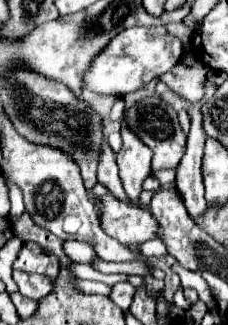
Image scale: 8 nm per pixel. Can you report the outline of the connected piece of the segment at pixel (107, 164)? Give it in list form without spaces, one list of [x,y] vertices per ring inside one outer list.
[[[102,139],[102,153],[100,153],[100,161],[98,161],[98,181],[102,185],[106,185],[114,197],[118,197],[120,201],[130,203],[122,183],[120,183],[120,177],[118,177],[114,151],[110,149],[106,139]]]

